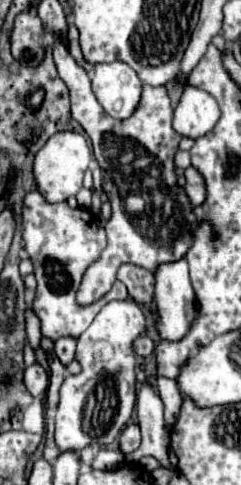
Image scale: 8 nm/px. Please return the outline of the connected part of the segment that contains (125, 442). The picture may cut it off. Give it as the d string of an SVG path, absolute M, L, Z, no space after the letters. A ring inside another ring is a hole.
M128 423L122 433L120 433L120 451L124 455L136 451L140 447L140 425L138 423Z

